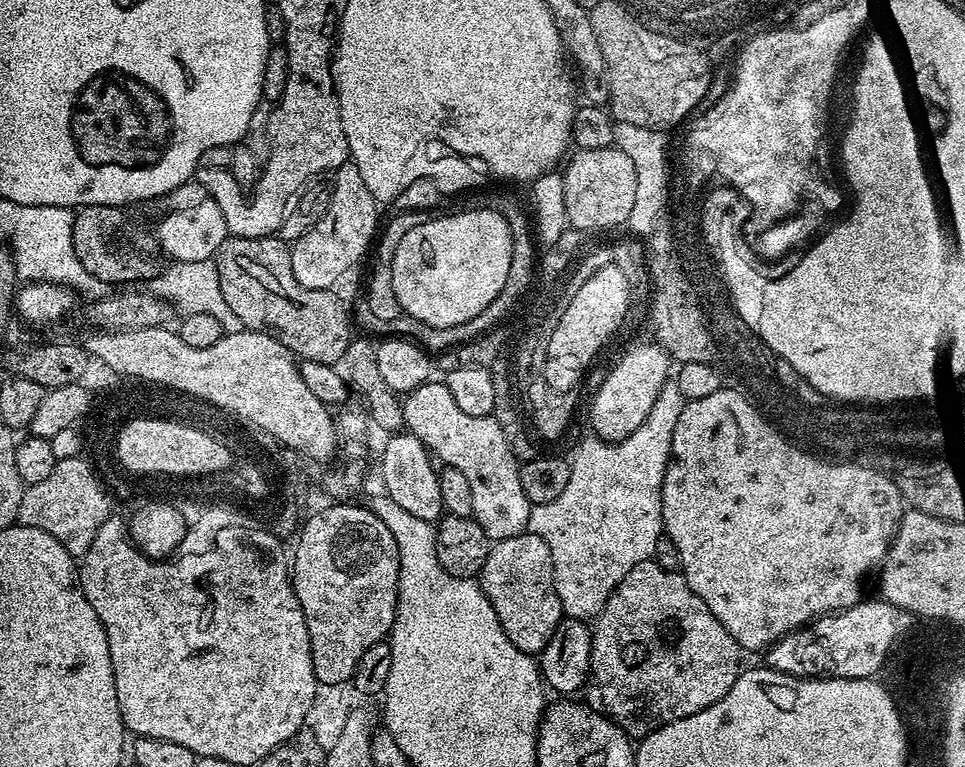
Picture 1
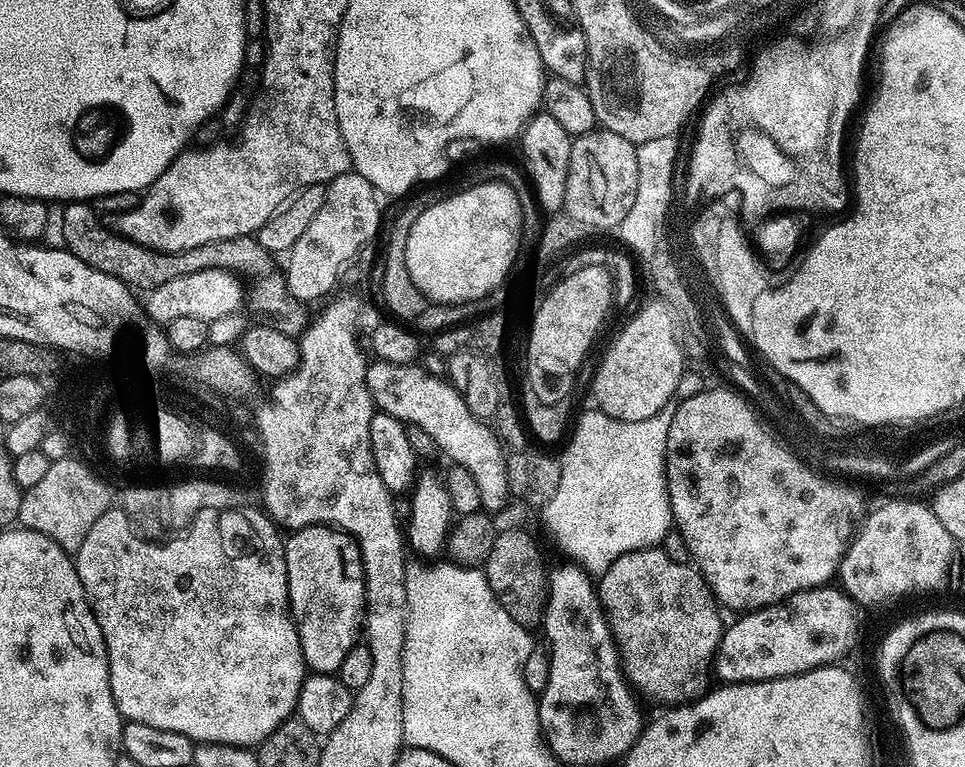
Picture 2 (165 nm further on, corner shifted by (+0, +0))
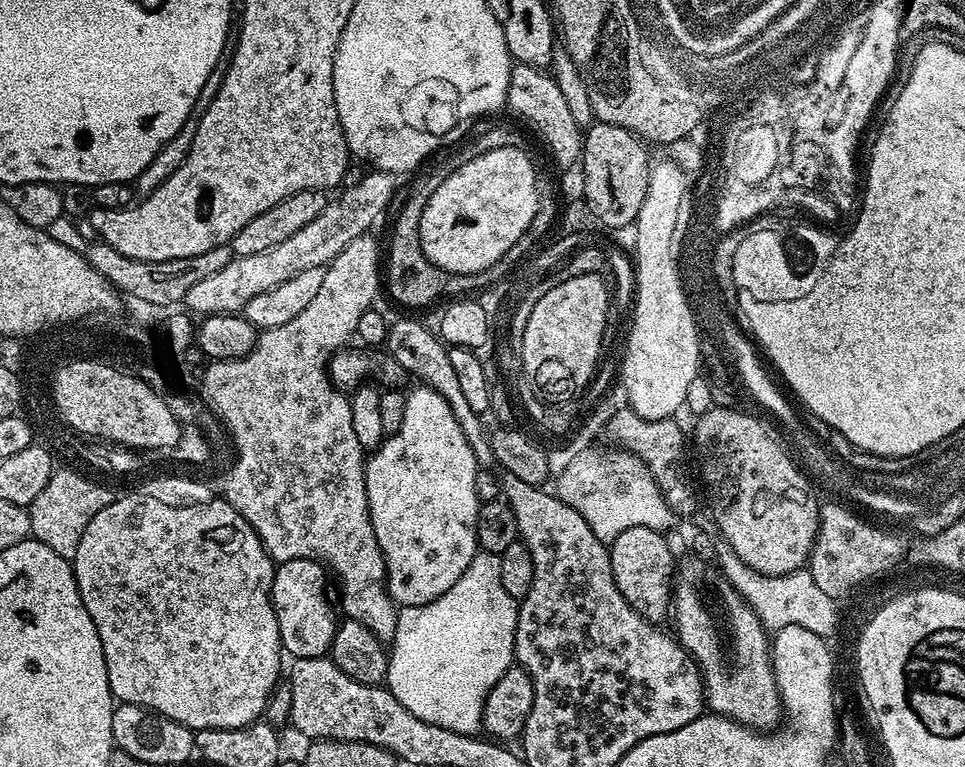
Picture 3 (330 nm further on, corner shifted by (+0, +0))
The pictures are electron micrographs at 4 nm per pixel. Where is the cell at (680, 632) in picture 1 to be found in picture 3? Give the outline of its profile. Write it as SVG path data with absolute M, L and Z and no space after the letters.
M646 526L622 530L622 534L610 542L610 555L612 577L628 605L653 622L660 622L667 612L669 615L674 587L674 557L666 546L664 533L655 532Z

